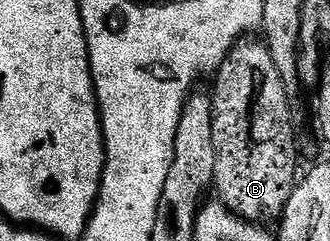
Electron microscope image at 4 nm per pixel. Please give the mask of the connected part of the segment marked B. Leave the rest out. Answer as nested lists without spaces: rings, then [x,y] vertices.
[[[258,38],[239,40],[213,77],[212,146],[216,146],[217,199],[241,220],[262,224],[281,217],[300,171],[288,90],[268,46],[254,39]]]

